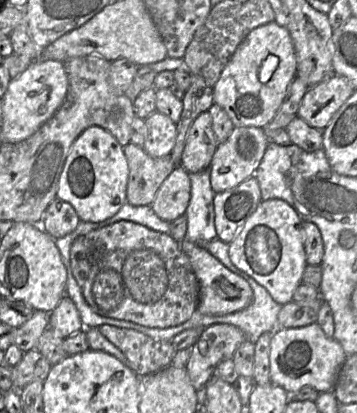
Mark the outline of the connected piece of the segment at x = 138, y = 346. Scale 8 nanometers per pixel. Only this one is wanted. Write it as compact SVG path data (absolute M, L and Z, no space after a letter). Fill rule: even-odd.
M101 325L98 330L124 353L128 366L138 376L152 374L171 366L177 352L171 341L155 340L134 329Z

